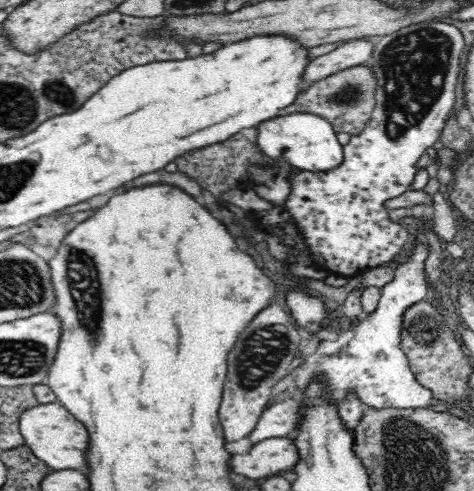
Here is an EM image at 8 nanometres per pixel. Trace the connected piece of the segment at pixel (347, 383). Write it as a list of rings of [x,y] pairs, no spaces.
[[[418,238],[418,244],[414,248],[414,254],[408,262],[400,264],[396,268],[396,278],[382,288],[382,296],[378,302],[378,308],[368,314],[364,320],[354,322],[352,326],[340,328],[338,340],[322,340],[318,344],[318,350],[310,354],[298,368],[294,368],[282,382],[278,382],[270,396],[270,406],[266,406],[266,412],[258,420],[256,428],[250,434],[252,446],[256,446],[262,440],[268,438],[290,438],[296,434],[298,424],[298,410],[304,400],[304,392],[308,384],[314,378],[324,378],[328,384],[328,394],[340,406],[344,402],[344,396],[352,390],[358,394],[358,398],[364,402],[364,406],[370,406],[374,410],[380,408],[428,408],[434,402],[432,390],[422,386],[412,370],[408,356],[400,350],[402,342],[402,330],[404,330],[404,316],[410,306],[422,302],[426,294],[430,292],[428,280],[424,280],[424,260],[430,254],[430,246],[426,246],[424,238]]]

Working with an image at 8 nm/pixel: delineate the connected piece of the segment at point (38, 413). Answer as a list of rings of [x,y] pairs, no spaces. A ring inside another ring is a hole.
[[[60,402],[52,404],[38,404],[34,408],[28,408],[20,416],[20,434],[24,438],[24,444],[40,458],[46,462],[52,470],[80,470],[90,466],[88,458],[88,442],[90,434],[84,422],[80,422],[70,410],[66,410]]]

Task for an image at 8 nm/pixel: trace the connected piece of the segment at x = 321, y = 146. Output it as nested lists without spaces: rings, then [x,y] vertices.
[[[280,114],[258,126],[260,150],[278,164],[288,164],[296,172],[330,172],[344,162],[344,146],[336,138],[334,126],[318,114]]]

